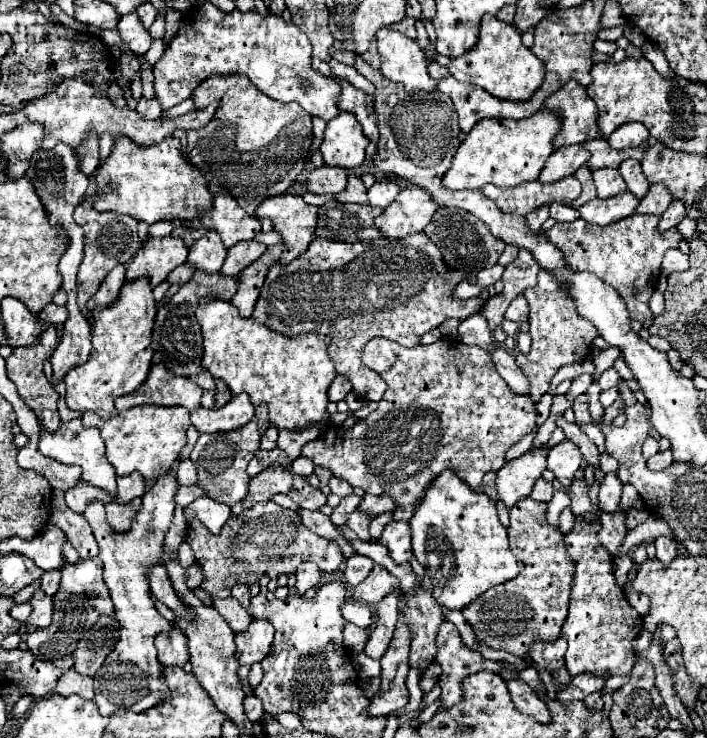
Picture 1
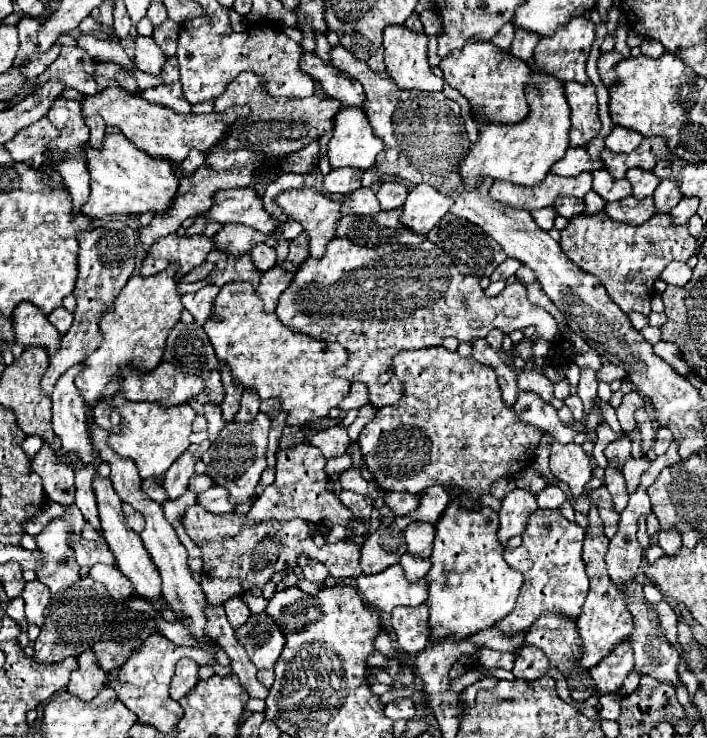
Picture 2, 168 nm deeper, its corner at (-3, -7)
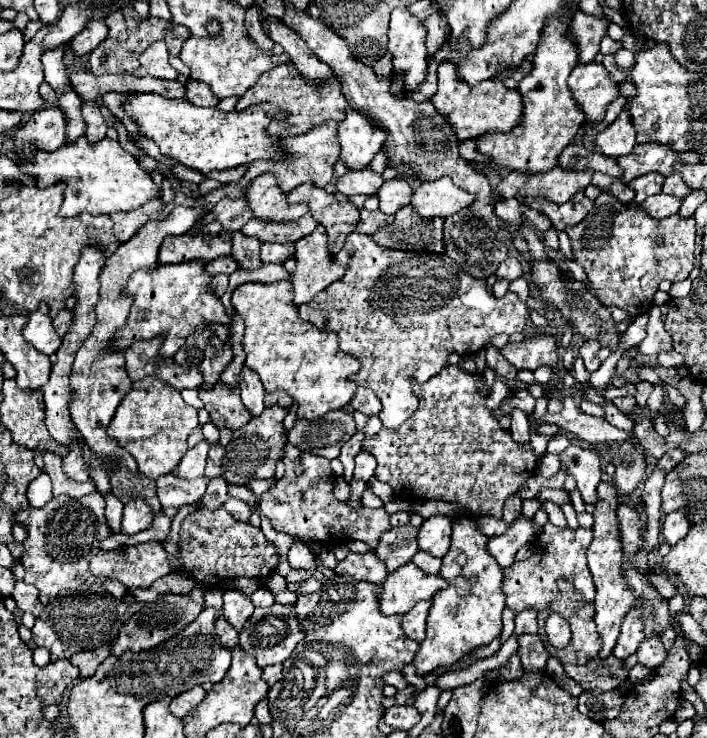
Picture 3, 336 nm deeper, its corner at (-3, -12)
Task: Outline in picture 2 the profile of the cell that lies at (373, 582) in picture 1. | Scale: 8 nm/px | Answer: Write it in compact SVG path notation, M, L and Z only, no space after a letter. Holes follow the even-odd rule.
M399 565L375 575L357 577L357 589L367 605L385 613L391 613L399 605L415 607L427 599L427 581L409 581Z

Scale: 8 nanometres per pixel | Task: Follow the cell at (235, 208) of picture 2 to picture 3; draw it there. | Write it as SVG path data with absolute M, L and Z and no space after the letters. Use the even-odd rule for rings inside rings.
M273 174L257 176L249 184L243 198L253 218L259 218L263 222L291 222L299 220L307 212L307 204L287 204L287 198L277 188L277 180Z

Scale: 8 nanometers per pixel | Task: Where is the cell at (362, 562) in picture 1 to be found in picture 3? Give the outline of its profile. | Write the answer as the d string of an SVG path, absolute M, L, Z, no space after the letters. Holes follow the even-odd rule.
M407 524L407 526L397 526L397 528L383 532L373 552L379 560L385 562L387 572L391 574L403 564L407 564L411 556L415 556L417 550L419 550L417 548L417 528L411 528Z

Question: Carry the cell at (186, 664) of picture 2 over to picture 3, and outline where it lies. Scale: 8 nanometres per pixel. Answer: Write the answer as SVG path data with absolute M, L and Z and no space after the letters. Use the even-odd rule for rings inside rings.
M195 686L195 688L191 688L191 690L187 690L187 692L179 694L179 696L175 696L171 700L169 708L171 708L171 712L175 716L183 718L187 712L191 712L195 708L195 704L199 704L199 700L203 700L203 696L205 696L205 690L201 686Z

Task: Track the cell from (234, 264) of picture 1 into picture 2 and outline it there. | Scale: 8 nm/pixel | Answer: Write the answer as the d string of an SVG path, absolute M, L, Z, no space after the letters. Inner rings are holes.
M259 243L253 247L251 251L251 257L253 257L253 263L257 265L257 269L263 273L263 271L269 271L271 267L275 267L277 263L277 253L273 247L265 245L265 243Z

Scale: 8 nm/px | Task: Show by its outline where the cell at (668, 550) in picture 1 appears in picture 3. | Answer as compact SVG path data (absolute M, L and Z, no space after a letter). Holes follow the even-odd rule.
M671 512L671 514L667 514L661 532L663 532L663 540L669 546L675 546L675 542L685 538L685 534L689 532L689 522L687 522L685 514L683 512Z

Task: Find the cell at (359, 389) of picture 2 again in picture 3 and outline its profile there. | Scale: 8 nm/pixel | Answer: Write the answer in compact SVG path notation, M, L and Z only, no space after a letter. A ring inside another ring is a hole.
M363 386L357 388L357 392L355 392L353 400L349 402L349 406L351 406L353 410L357 410L357 412L363 412L365 416L379 414L379 410L381 410L379 398L377 398L369 388L363 388Z

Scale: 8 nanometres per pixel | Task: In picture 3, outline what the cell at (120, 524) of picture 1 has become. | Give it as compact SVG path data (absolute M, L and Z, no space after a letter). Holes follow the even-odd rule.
M131 500L129 504L125 504L123 510L123 522L121 522L121 532L131 536L137 534L141 530L147 530L153 522L151 516L151 508L147 504L143 504L141 500Z

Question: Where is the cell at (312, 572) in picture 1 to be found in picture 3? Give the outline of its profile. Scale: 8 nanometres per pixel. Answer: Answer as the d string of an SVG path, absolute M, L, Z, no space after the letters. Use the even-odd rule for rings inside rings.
M295 540L295 544L289 548L287 552L287 560L291 564L291 568L303 568L303 570L317 570L317 562L315 556L311 554L311 550L301 542Z

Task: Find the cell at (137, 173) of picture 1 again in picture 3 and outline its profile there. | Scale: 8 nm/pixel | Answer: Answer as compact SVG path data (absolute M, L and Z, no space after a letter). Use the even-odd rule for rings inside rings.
M85 136L75 140L75 144L67 144L57 148L55 152L37 152L31 162L19 164L19 168L37 178L37 184L49 186L55 182L65 182L67 188L63 192L63 204L59 208L61 216L77 216L81 212L89 212L93 216L113 214L119 210L135 210L149 200L159 196L157 184L151 180L151 174L139 166L139 162L125 152L117 140L101 140L97 144L89 144Z

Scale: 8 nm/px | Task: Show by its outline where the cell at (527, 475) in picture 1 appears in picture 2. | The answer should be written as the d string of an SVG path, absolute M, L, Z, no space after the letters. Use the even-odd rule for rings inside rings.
M513 489L507 497L503 497L503 507L499 511L501 525L497 531L497 539L501 541L501 545L507 545L511 537L521 535L527 527L527 519L537 509L537 499L525 489Z

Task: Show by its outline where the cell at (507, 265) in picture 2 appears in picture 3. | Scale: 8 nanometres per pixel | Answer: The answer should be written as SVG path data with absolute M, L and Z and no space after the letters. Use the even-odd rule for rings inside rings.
M509 258L507 262L503 262L499 268L497 268L497 272L495 272L495 276L497 276L497 280L515 280L515 278L519 278L523 274L523 266L521 266L521 262L517 260L517 258Z

